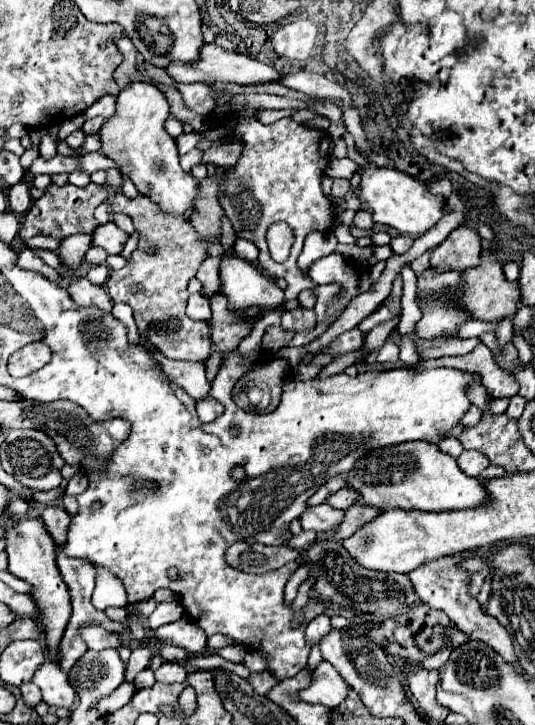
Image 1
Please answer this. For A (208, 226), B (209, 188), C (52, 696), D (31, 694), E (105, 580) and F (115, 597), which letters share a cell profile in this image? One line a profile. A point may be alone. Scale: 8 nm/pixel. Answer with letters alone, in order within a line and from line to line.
A B
C
D
E F

